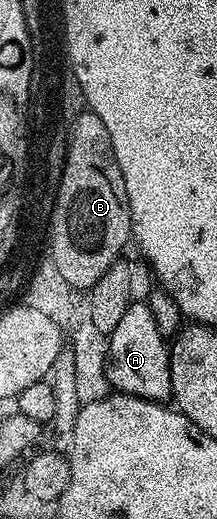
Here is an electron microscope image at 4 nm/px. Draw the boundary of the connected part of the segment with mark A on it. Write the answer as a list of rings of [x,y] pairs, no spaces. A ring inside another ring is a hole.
[[[132,301],[117,327],[107,336],[108,386],[121,395],[137,395],[155,403],[164,403],[172,398],[170,381],[170,345],[158,331],[154,316],[147,302]]]

